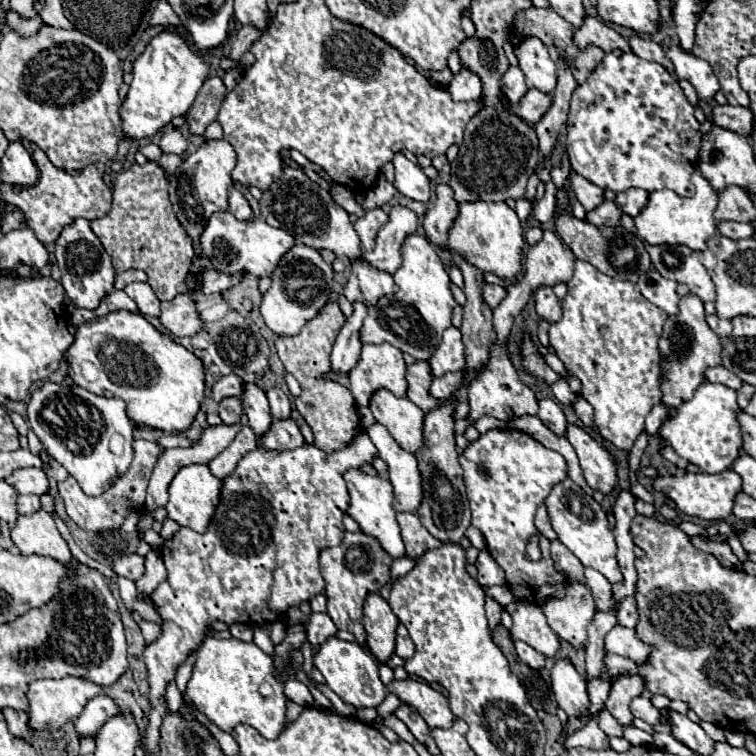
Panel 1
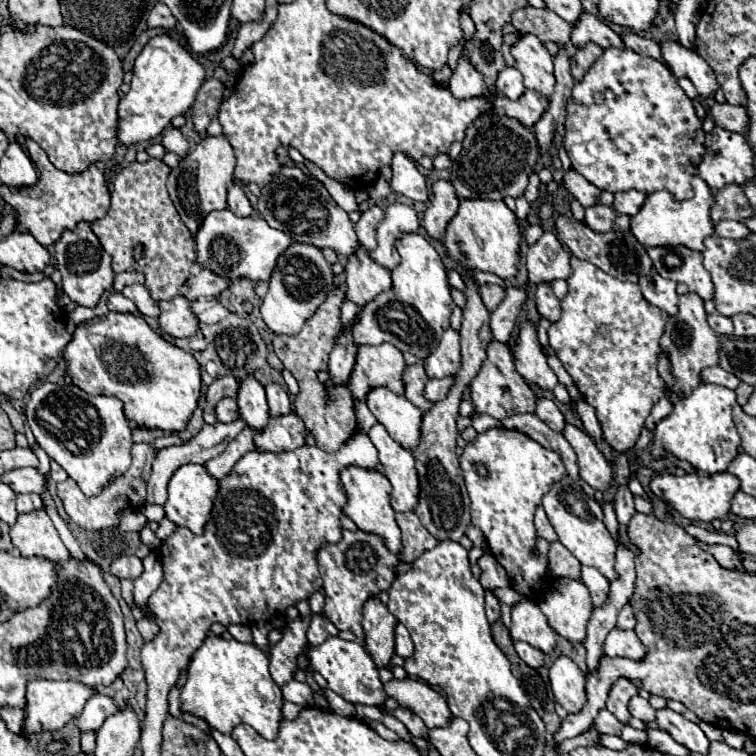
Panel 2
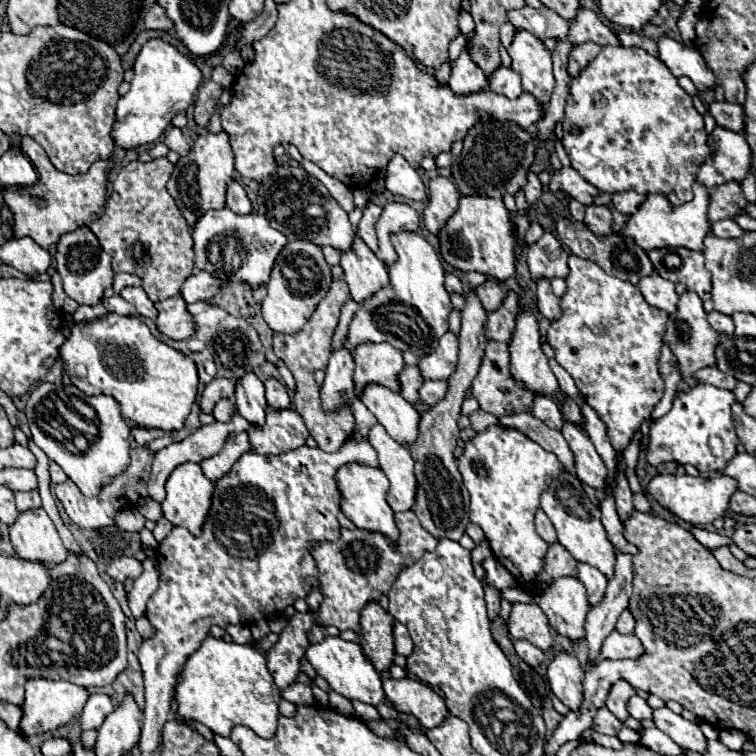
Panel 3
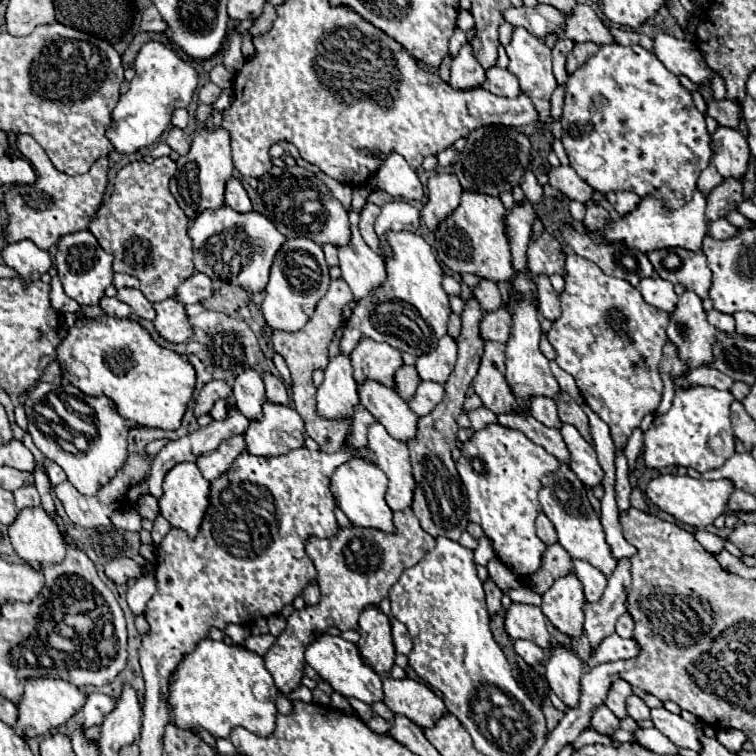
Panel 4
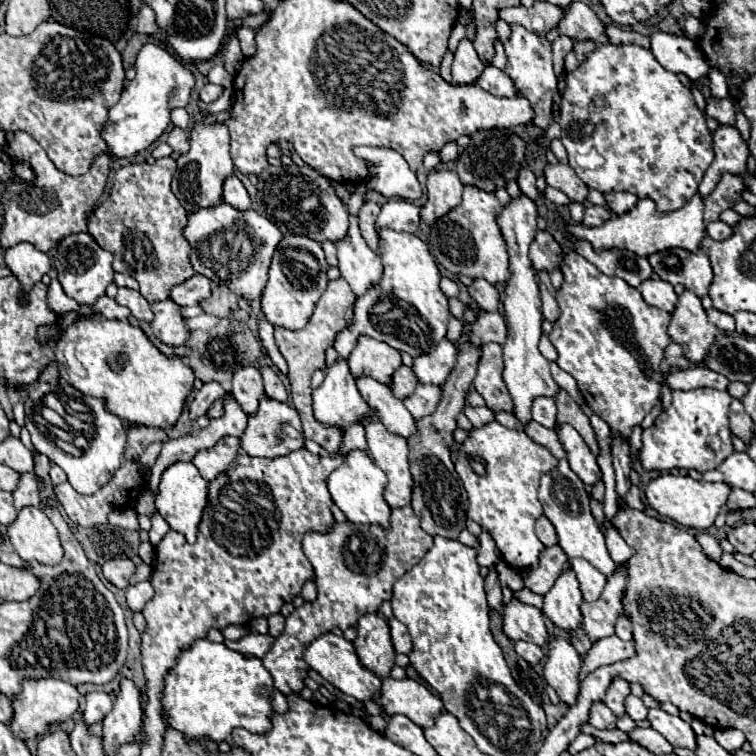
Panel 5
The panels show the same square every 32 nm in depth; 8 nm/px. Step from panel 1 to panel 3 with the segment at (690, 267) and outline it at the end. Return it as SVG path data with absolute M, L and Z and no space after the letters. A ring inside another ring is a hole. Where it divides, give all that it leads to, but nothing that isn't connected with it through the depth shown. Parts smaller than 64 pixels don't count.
M654 248L648 252L654 270L672 282L686 284L688 290L696 292L702 300L710 298L712 282L710 272L704 266L702 252L688 248Z

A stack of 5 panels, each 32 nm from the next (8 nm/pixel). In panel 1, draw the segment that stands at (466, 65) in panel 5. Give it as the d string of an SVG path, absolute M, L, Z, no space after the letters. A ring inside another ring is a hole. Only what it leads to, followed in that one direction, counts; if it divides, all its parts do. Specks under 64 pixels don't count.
M462 68L458 76L448 86L448 92L454 102L470 102L470 100L480 100L482 94L482 82L478 76L474 76L468 68Z

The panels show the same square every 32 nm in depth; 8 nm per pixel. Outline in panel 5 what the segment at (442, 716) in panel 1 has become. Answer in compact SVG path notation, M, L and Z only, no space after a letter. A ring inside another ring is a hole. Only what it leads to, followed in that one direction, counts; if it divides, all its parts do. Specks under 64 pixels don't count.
M384 678L382 696L376 702L384 706L386 714L404 714L420 728L430 728L436 716L444 712L442 700L432 690L410 678Z

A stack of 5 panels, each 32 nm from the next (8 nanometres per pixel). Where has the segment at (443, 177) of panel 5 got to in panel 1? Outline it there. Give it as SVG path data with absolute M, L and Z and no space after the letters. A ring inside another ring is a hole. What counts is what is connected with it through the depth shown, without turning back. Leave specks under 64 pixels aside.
M438 184L432 208L424 214L424 230L426 230L428 240L444 250L450 250L448 232L454 220L458 218L458 204L452 194L454 192L448 184Z

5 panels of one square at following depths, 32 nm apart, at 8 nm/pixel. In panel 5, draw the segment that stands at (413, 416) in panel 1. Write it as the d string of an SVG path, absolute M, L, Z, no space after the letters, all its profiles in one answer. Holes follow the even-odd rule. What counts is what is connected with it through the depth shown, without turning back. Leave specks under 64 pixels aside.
M362 376L356 380L358 390L366 404L374 410L376 418L382 420L388 432L410 438L416 432L416 420L404 406L400 398L396 398L386 384L378 384L376 380L370 380L368 376Z

